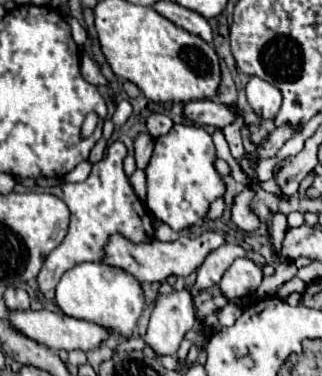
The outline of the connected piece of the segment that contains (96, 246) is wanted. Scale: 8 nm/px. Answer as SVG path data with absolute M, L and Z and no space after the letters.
M116 140L106 148L106 154L100 162L92 166L90 176L80 184L62 184L54 188L44 188L46 192L58 196L66 202L70 208L70 230L62 244L54 248L38 274L38 288L48 298L54 300L54 290L62 274L76 264L82 262L98 262L102 258L102 248L108 242L108 236L120 232L132 242L152 242L154 240L154 216L148 212L148 208L142 204L142 200L136 196L134 188L130 186L128 176L122 170L122 160L126 156L126 146Z

